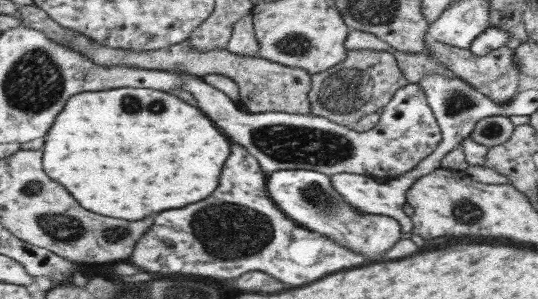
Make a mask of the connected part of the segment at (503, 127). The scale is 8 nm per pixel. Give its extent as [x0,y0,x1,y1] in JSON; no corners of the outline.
[469,116,514,148]

